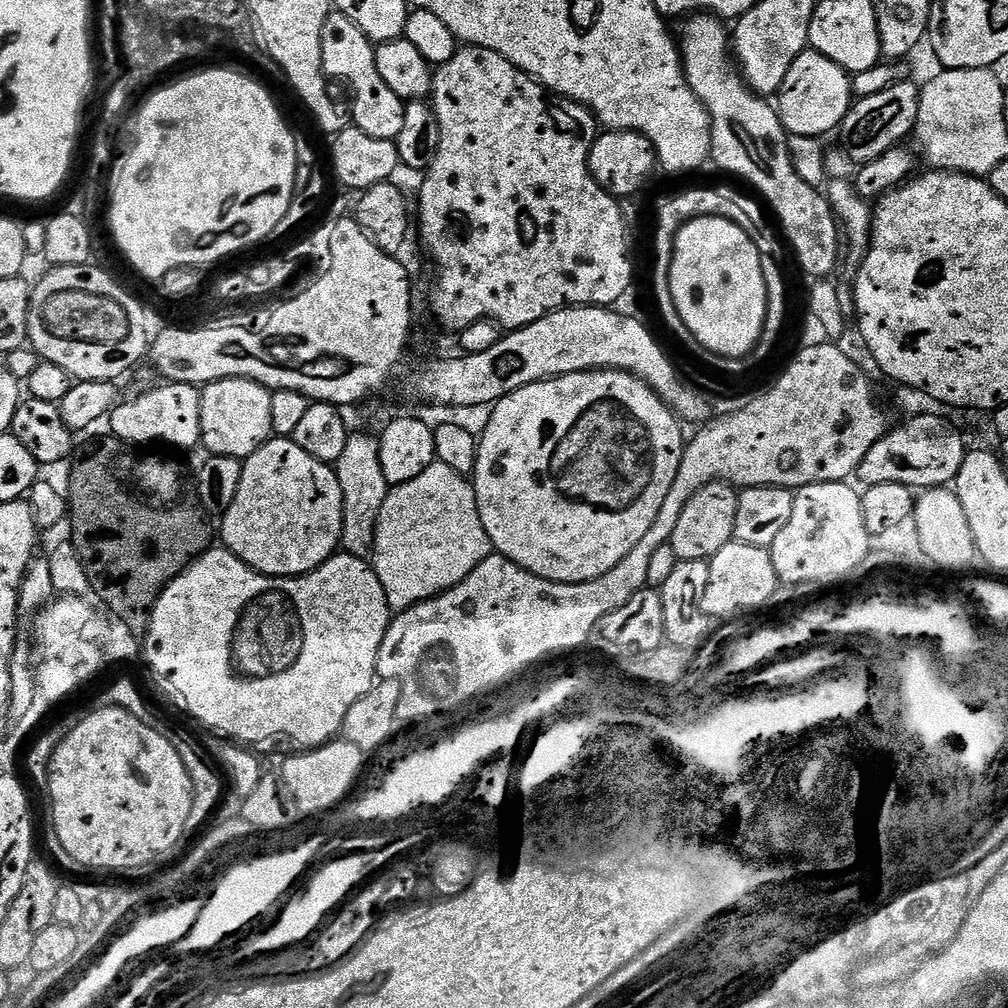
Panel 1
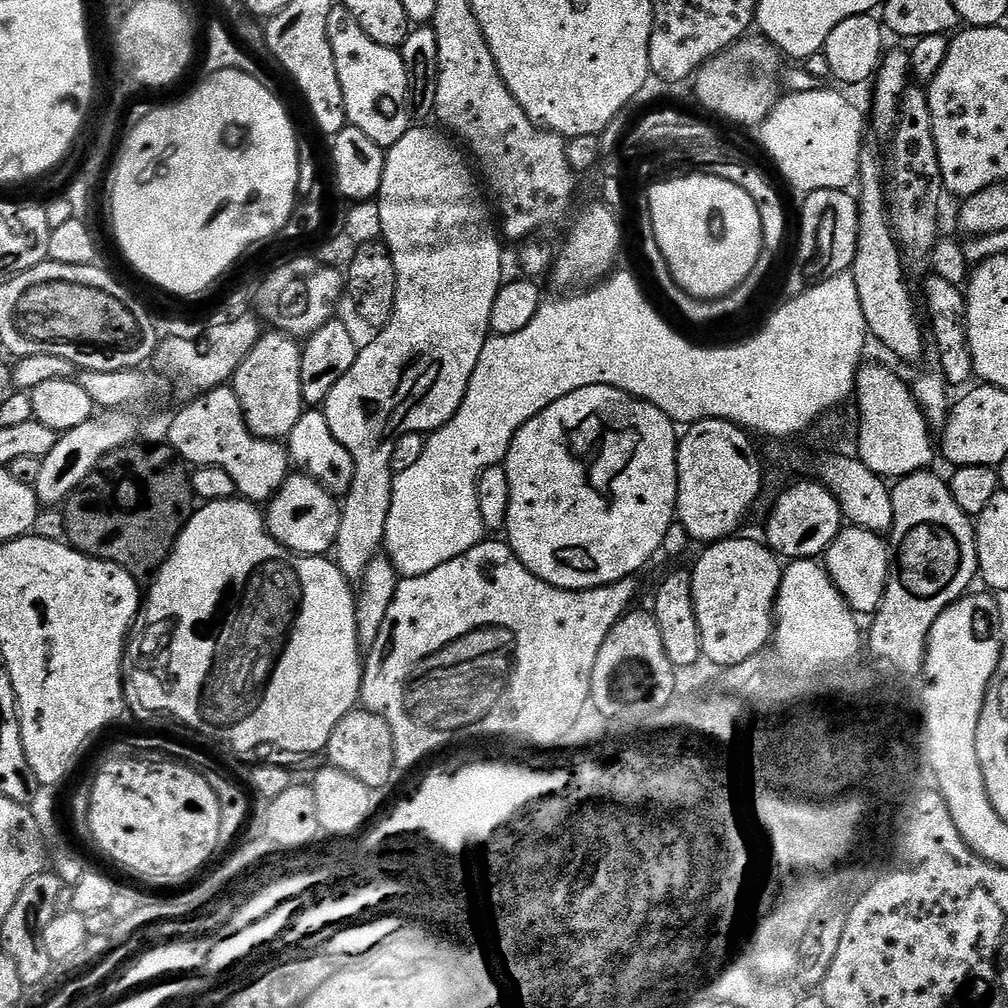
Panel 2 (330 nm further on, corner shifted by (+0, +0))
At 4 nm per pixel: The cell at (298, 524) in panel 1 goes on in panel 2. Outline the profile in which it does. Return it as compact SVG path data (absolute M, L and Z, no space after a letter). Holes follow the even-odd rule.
M303 474L289 475L288 479L266 504L268 533L279 544L300 556L322 556L336 546L340 525L340 504L317 480Z

